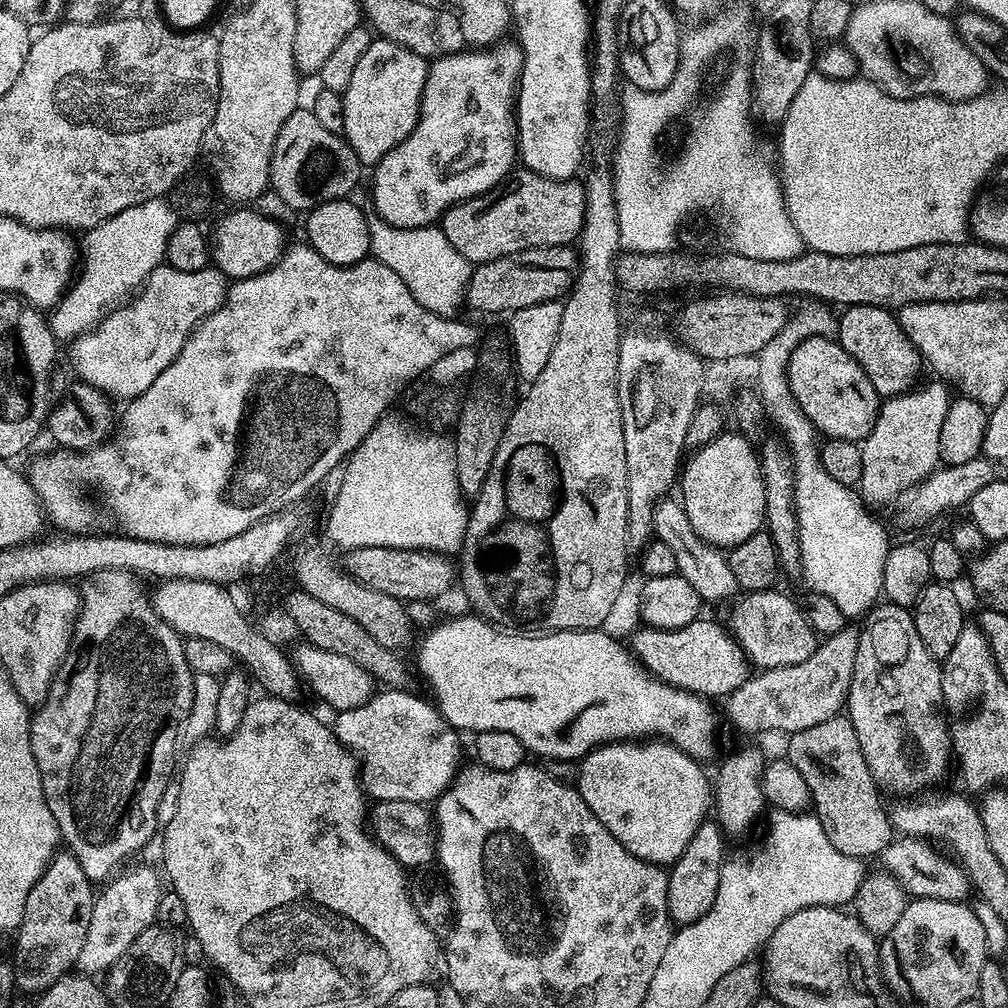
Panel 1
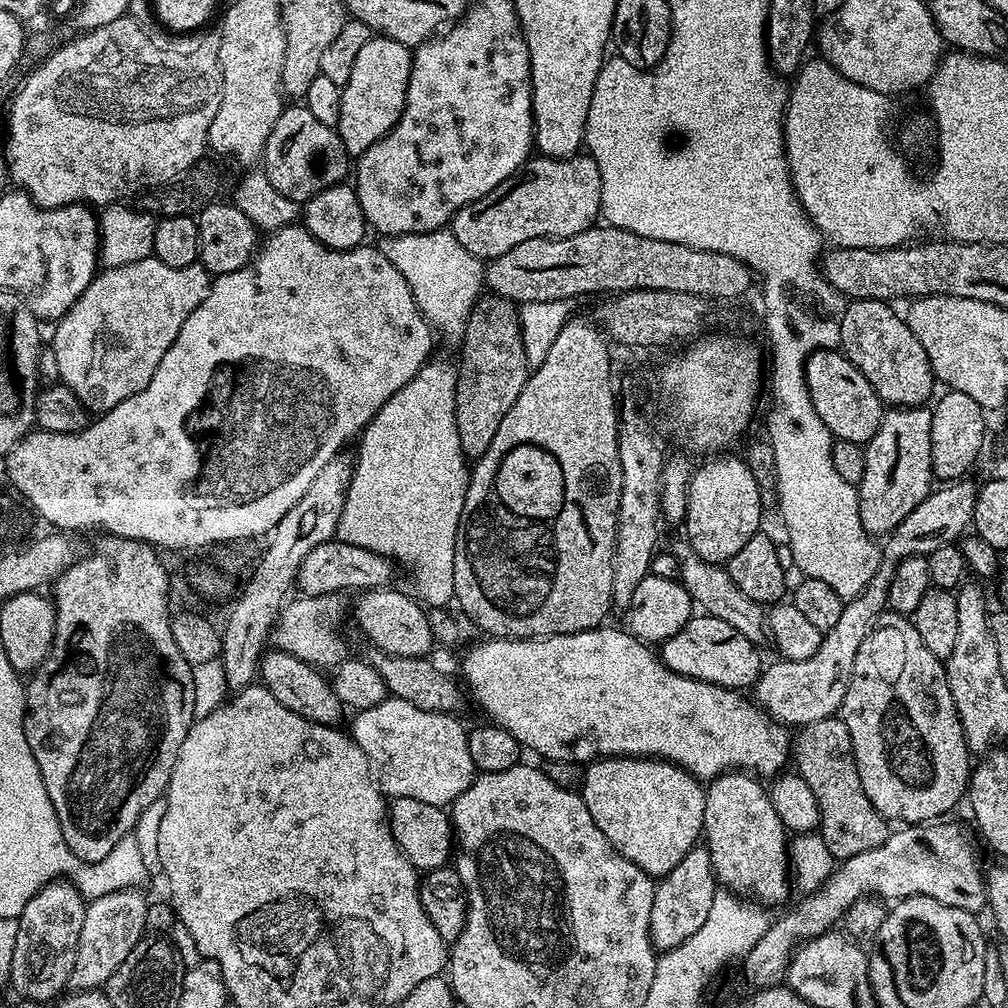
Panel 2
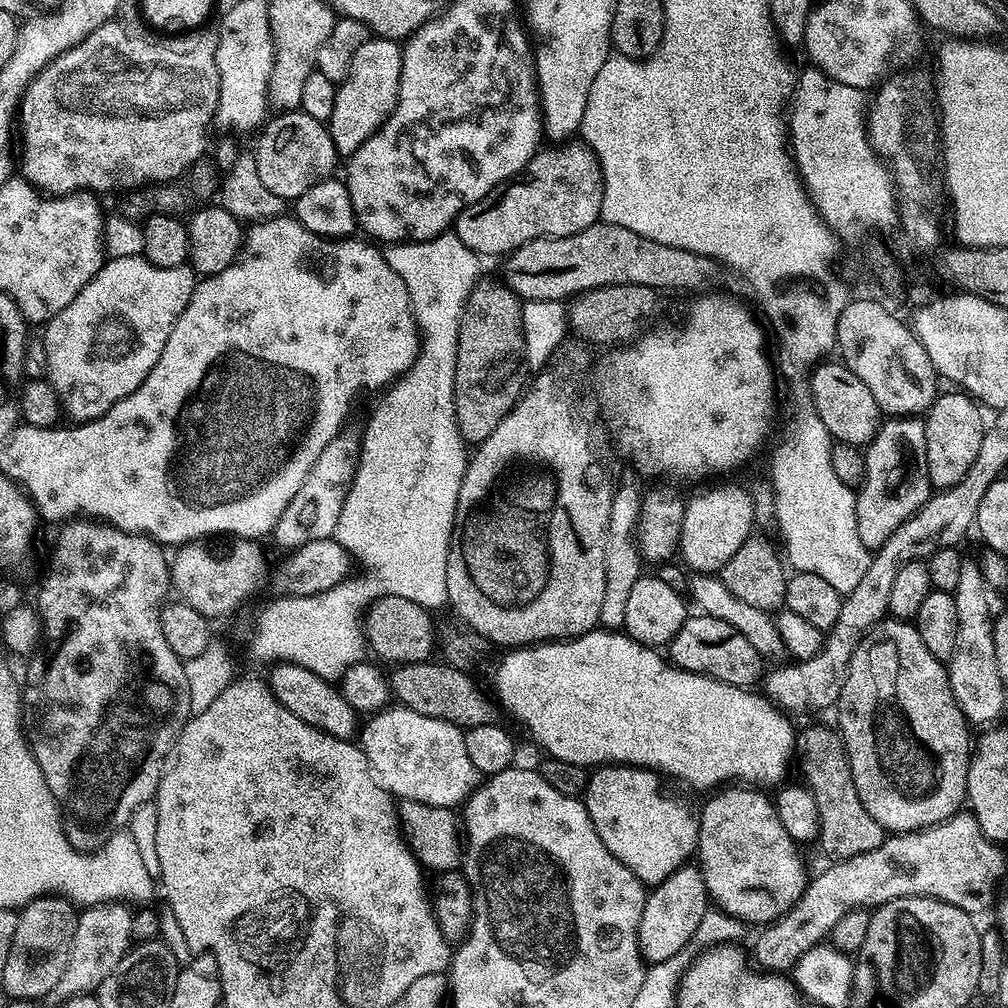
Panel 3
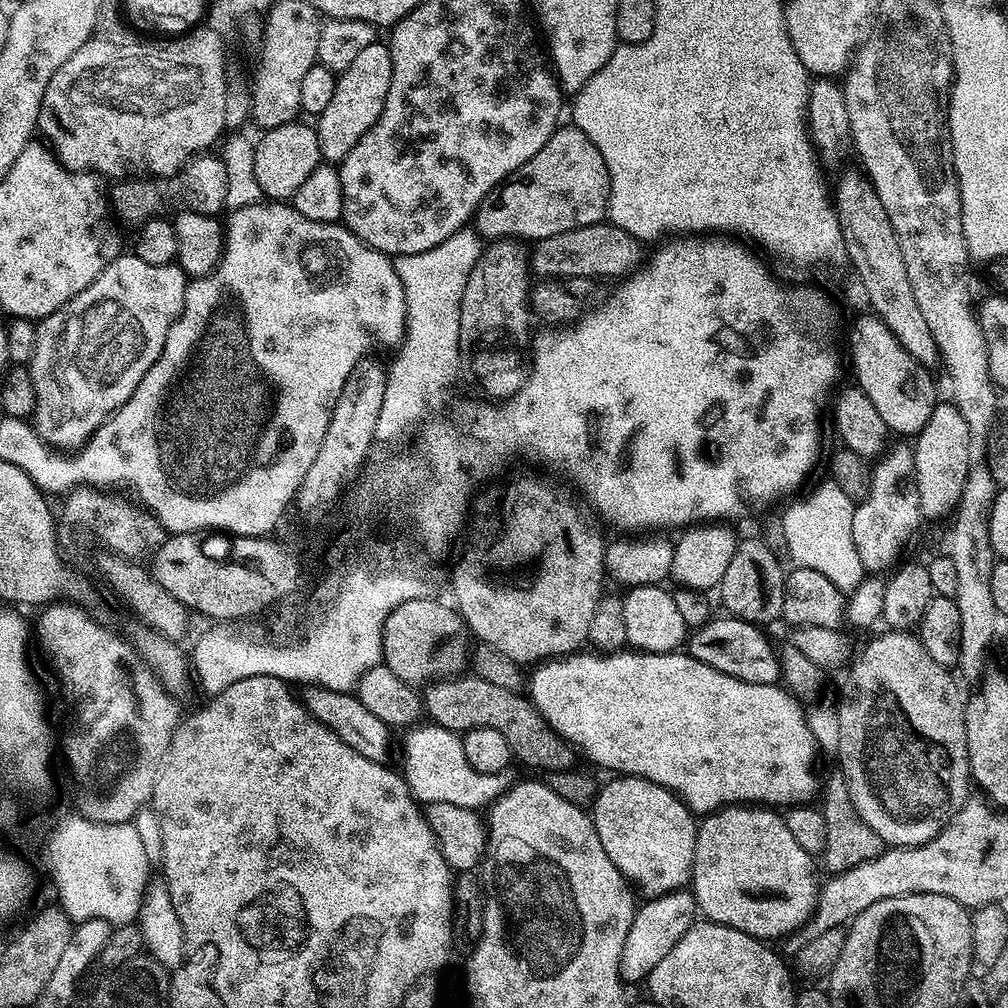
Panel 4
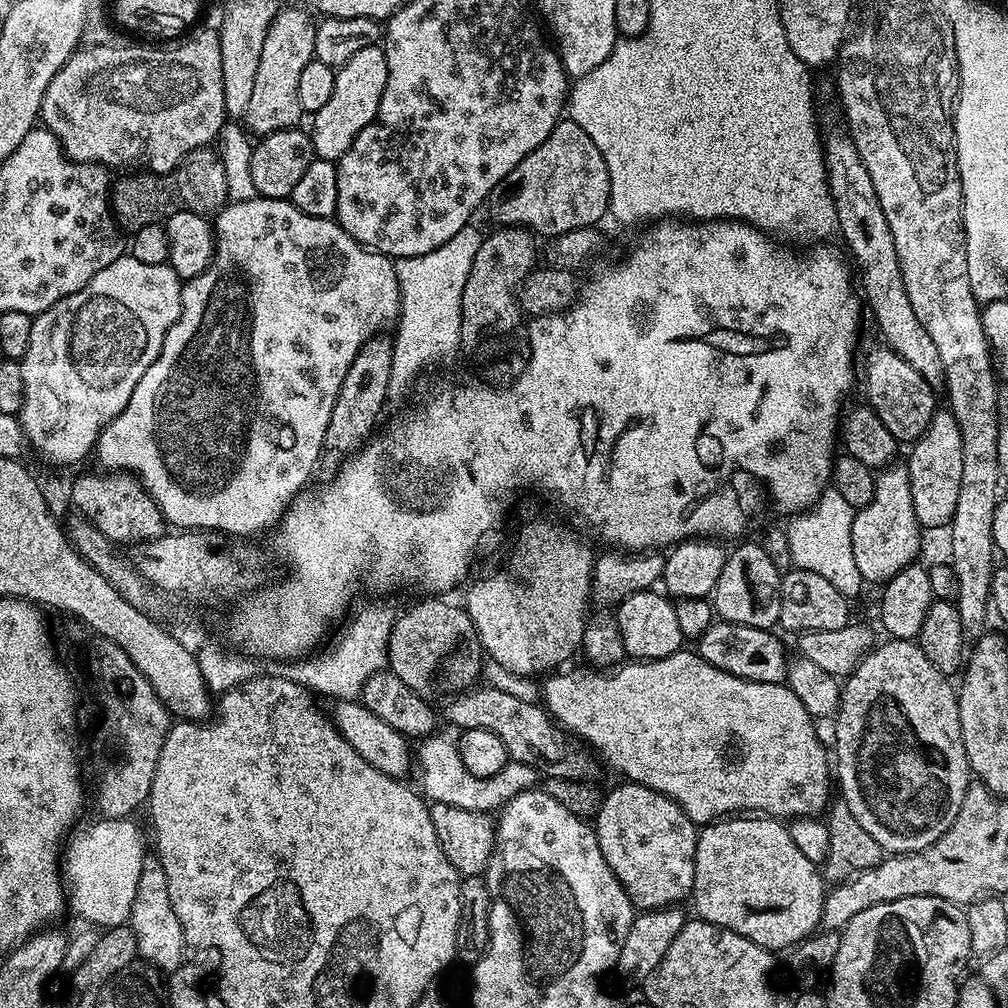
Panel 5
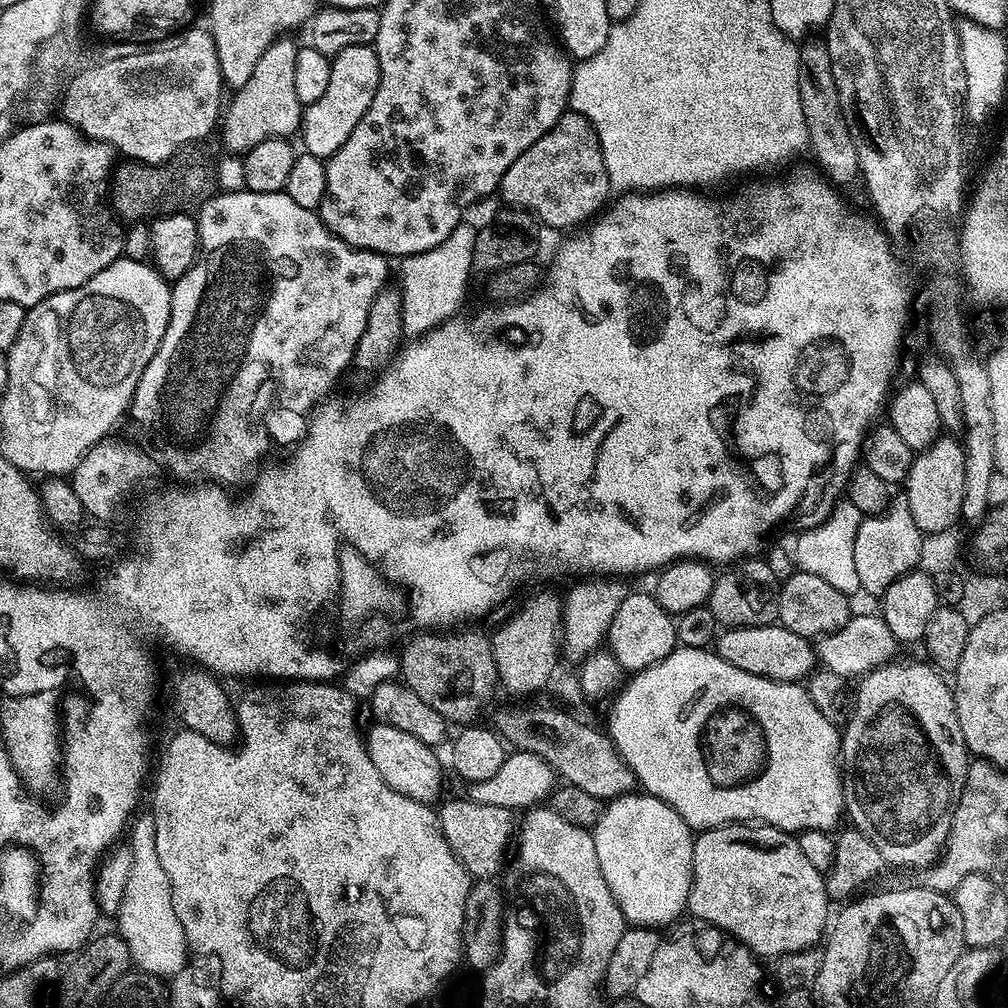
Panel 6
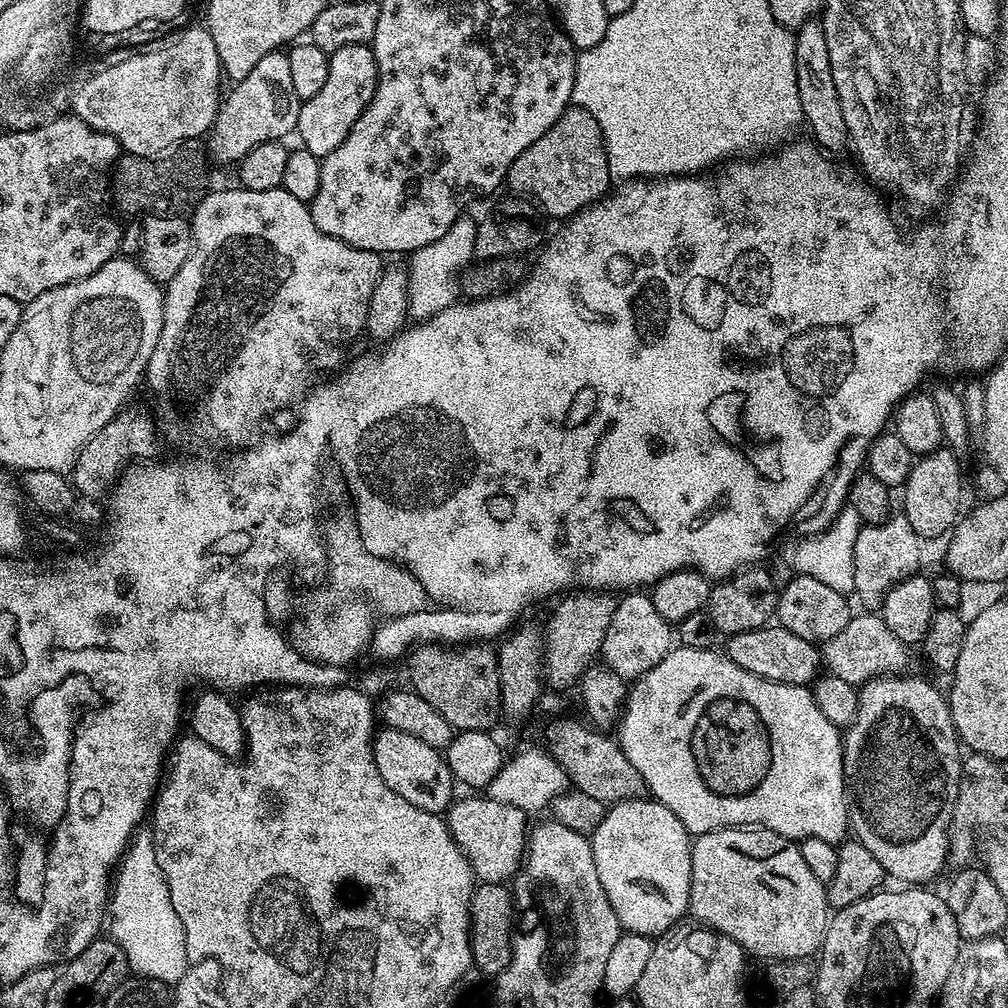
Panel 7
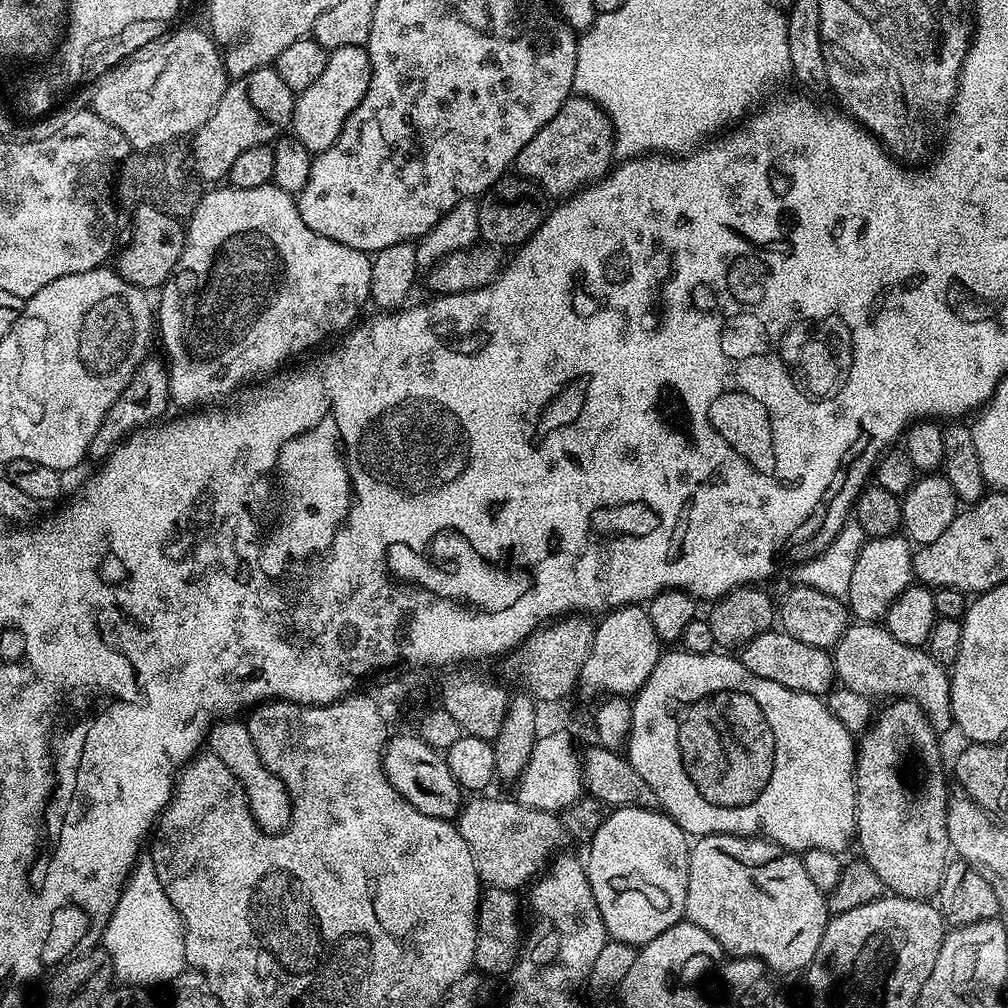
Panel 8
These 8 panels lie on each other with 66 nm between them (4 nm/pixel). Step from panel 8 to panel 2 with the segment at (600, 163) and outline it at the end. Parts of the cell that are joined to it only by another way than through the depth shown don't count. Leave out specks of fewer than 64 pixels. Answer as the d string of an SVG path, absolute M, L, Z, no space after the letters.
M577 154L567 158L537 155L529 159L520 171L494 186L490 194L463 204L450 221L450 231L454 238L458 238L458 242L462 242L462 246L466 246L466 250L470 250L470 254L474 254L481 262L491 262L506 254L506 250L514 250L514 246L519 246L521 242L530 242L530 238L573 236L593 227L602 212L601 198L600 168L591 154Z

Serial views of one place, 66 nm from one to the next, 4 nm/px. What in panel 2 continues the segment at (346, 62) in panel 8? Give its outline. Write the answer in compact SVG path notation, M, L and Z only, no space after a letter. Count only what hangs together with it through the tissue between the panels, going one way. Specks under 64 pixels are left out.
M373 35L362 46L354 67L350 69L350 78L342 85L342 112L338 114L336 135L349 157L358 158L374 142L378 142L398 122L404 109L410 70L412 69L413 49L402 42L394 42L385 36Z

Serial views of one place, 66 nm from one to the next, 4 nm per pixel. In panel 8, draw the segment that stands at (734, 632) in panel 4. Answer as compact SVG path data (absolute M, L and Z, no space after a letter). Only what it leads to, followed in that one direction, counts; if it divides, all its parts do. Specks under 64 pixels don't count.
M782 630L758 634L749 644L739 649L738 659L746 666L746 670L750 670L750 674L758 674L758 678L778 682L778 686L786 686L811 696L823 697L832 692L837 683L834 656L829 649L806 646L806 642L798 642L798 638Z

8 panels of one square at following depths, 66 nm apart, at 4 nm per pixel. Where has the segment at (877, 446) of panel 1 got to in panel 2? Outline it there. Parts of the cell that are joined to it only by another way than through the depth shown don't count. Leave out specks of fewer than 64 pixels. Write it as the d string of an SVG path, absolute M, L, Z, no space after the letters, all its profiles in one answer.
M928 406L896 408L885 411L879 430L864 448L866 474L858 485L860 521L869 536L887 537L933 491L932 459L930 458L930 422Z

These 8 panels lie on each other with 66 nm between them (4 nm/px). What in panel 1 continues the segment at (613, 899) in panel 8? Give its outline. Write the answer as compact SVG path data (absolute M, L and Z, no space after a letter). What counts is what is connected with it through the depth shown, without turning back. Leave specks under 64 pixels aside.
M617 742L597 746L579 761L575 787L590 806L594 818L622 842L622 846L647 864L671 866L686 850L698 828L705 824L714 804L714 784L701 765L667 742Z

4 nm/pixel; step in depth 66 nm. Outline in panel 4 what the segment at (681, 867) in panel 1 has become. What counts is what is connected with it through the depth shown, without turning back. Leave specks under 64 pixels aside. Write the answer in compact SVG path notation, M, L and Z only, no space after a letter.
M676 889L666 895L651 897L644 903L637 909L631 922L630 933L627 934L620 959L621 979L628 984L638 981L641 983L647 979L659 962L662 962L682 937L688 933L698 916L696 897L692 895L691 891L685 889Z

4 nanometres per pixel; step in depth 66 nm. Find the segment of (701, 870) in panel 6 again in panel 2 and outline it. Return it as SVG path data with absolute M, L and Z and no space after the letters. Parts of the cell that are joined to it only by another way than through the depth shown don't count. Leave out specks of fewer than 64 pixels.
M733 770L707 785L702 844L709 852L715 879L727 891L765 902L782 899L788 884L790 888L790 840L774 814L769 789L759 783L763 784L755 775Z

